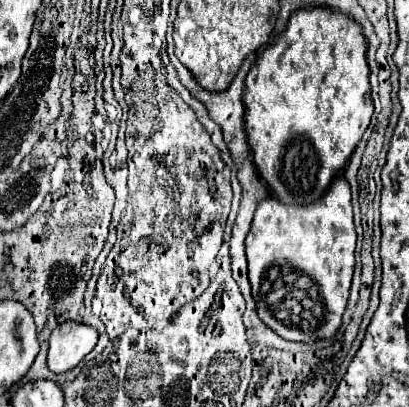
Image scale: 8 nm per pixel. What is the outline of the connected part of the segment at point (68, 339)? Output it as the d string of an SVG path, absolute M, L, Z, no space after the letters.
M63 323L49 337L47 367L53 373L65 373L81 363L97 343L97 331L81 323Z

